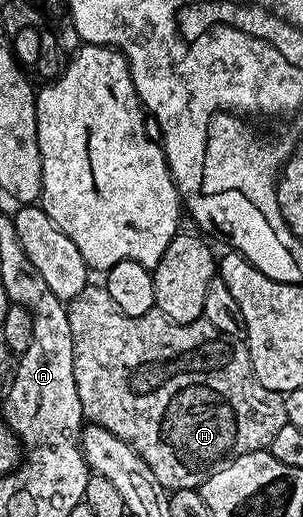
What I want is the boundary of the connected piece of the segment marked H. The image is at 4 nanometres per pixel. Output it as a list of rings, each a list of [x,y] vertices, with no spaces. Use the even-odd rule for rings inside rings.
[[[89,283],[83,288],[81,295],[77,295],[67,305],[67,329],[73,331],[73,343],[75,344],[73,347],[73,379],[77,379],[77,395],[81,399],[84,418],[92,425],[100,425],[113,431],[113,435],[117,435],[117,439],[129,443],[129,447],[133,447],[133,451],[137,451],[137,455],[141,455],[141,459],[145,459],[149,471],[153,471],[153,475],[157,475],[157,483],[161,483],[163,488],[168,491],[199,489],[219,466],[226,465],[246,453],[270,450],[277,431],[281,431],[281,427],[287,425],[284,394],[269,391],[269,387],[265,387],[257,379],[257,375],[253,371],[253,363],[249,359],[246,340],[230,337],[217,331],[217,327],[213,327],[213,323],[202,319],[193,323],[177,323],[170,321],[165,314],[158,311],[130,317],[120,311],[117,303],[113,303],[106,287],[102,284]]]

